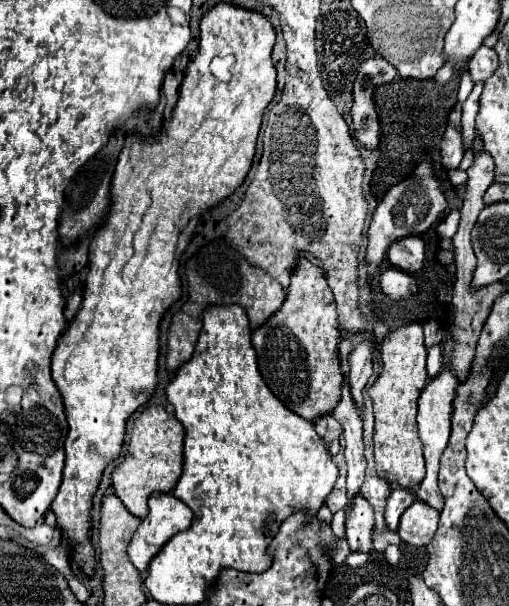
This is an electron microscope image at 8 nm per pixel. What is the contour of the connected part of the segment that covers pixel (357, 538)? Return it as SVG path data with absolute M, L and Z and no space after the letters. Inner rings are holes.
M361 493L353 497L353 503L347 509L345 529L347 529L347 543L351 551L369 553L373 549L371 535L373 535L373 507L363 499Z

